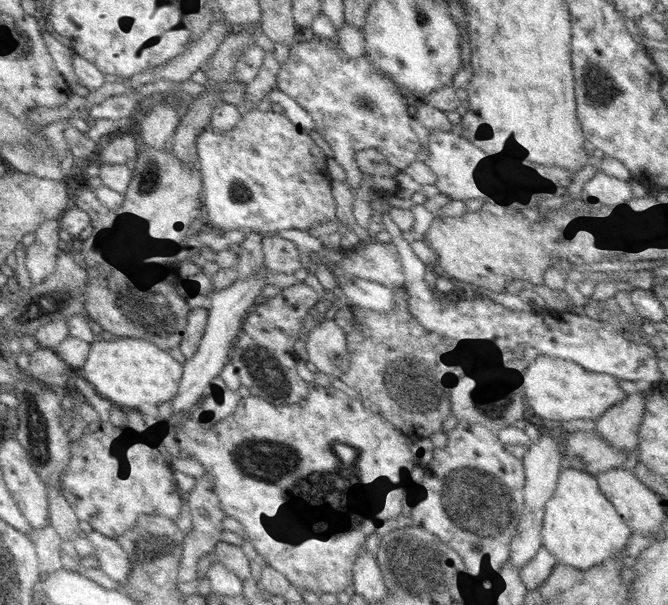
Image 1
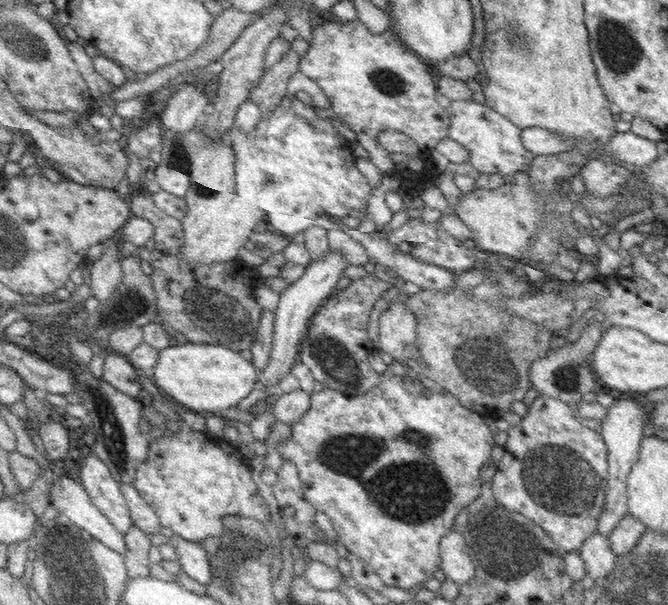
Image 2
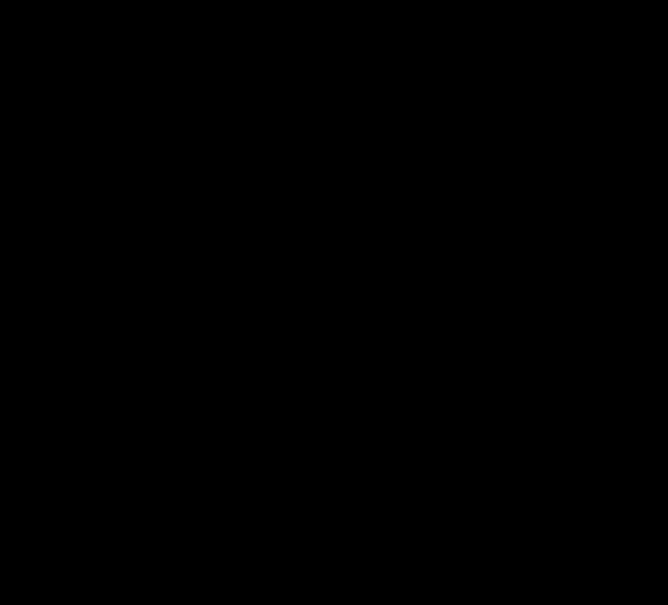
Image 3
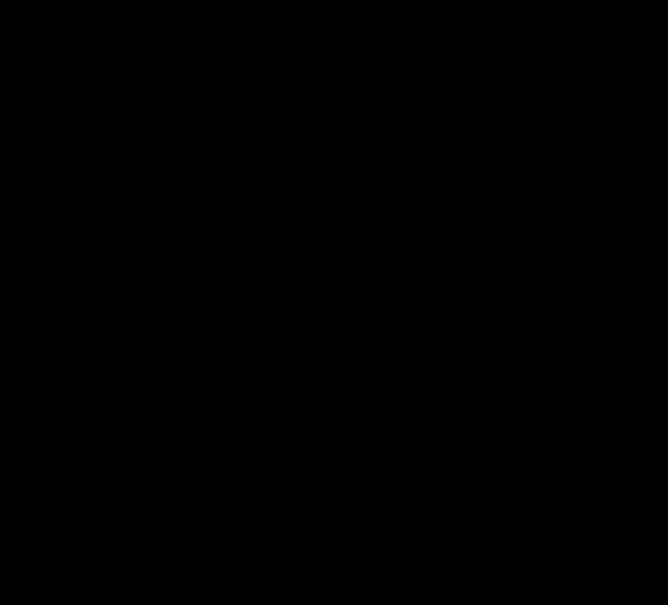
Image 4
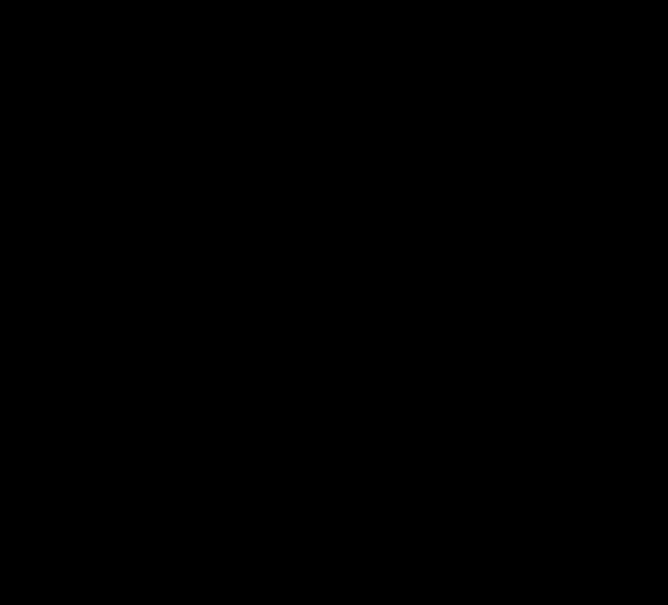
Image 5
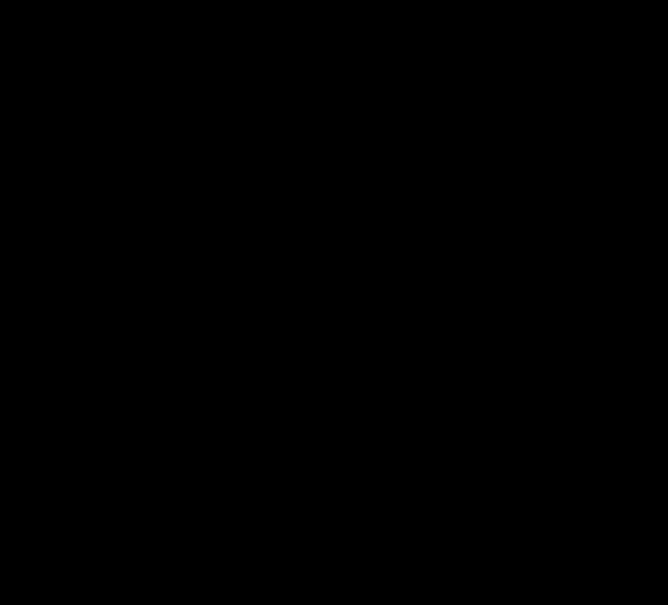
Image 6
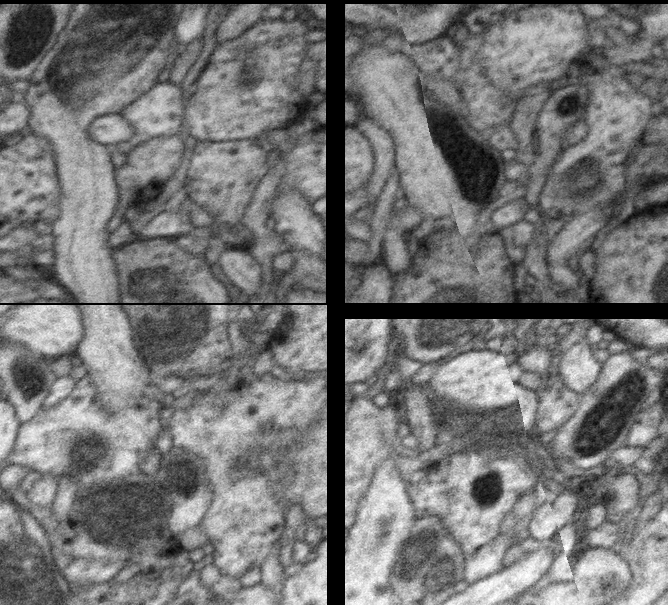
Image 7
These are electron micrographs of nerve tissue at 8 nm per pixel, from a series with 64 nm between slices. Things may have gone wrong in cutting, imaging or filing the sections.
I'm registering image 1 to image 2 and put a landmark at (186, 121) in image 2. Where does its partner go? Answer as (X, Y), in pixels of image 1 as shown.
(160, 128)

